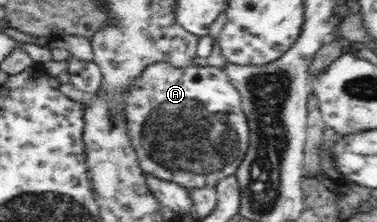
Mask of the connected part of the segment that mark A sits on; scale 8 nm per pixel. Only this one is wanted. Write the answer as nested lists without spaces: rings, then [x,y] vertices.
[[[168,62],[153,63],[124,96],[128,136],[144,174],[174,182],[188,190],[204,186],[215,188],[220,180],[235,175],[248,150],[250,129],[241,108],[241,95],[224,69],[209,65],[179,68]]]

